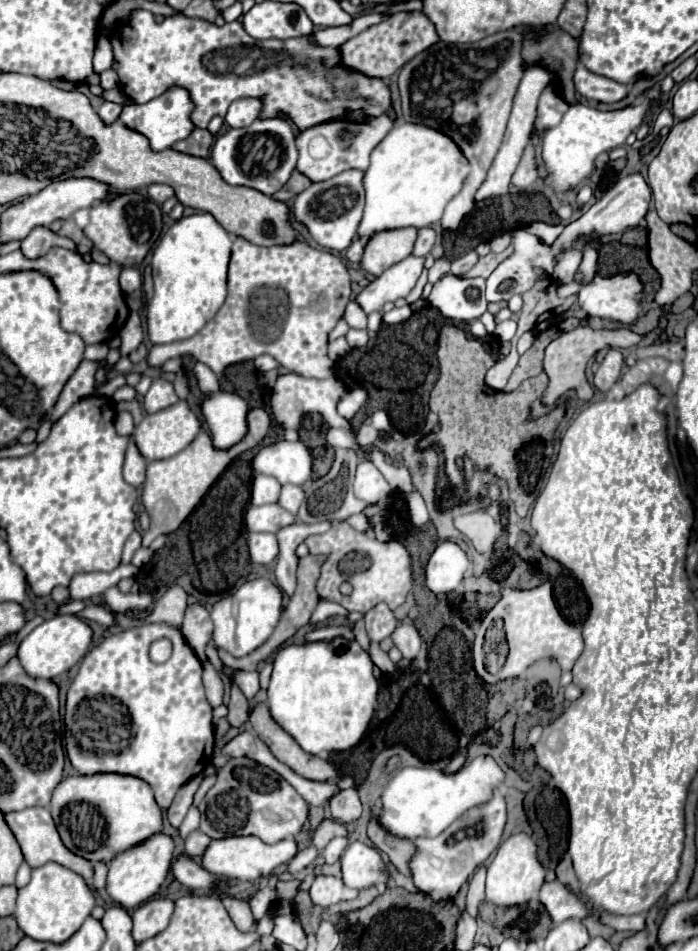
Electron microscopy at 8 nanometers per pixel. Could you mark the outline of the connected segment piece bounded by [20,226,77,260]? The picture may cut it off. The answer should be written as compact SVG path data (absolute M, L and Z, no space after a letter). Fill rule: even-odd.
M38 226L34 228L24 240L22 240L22 254L30 260L34 258L40 258L44 256L52 246L64 246L64 248L69 248L70 250L77 252L76 244L69 238L62 238L58 234L54 234L52 230L44 228L44 226Z

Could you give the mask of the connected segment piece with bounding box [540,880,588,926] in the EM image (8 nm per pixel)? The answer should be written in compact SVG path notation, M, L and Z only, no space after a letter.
M558 880L544 882L540 890L540 902L546 906L548 914L552 916L554 926L560 924L562 920L568 920L568 918L580 920L588 914L588 908L584 906L584 902Z

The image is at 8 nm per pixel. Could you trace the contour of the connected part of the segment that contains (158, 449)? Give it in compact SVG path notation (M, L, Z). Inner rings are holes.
M178 400L176 404L154 412L154 414L144 414L142 422L134 428L134 440L138 442L138 450L142 450L142 456L146 460L162 460L178 454L184 450L200 432L200 422L196 414L188 408L186 400Z

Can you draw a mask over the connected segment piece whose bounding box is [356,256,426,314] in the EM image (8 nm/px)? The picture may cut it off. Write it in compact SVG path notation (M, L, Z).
M408 256L402 262L390 266L382 276L374 278L356 298L356 302L366 310L366 314L374 310L382 310L386 302L396 302L398 298L406 298L414 288L416 280L424 270L424 256Z

